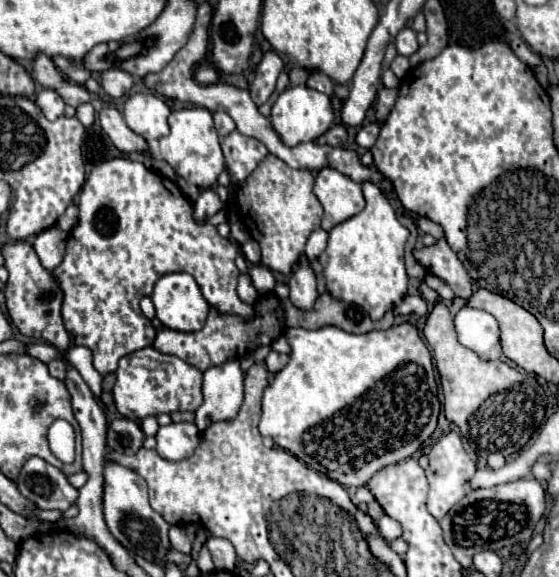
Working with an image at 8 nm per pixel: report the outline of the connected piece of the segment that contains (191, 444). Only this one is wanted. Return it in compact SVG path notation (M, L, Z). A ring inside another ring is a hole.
M173 422L169 426L161 426L155 438L157 438L157 454L169 462L179 462L195 452L201 436L195 424Z

